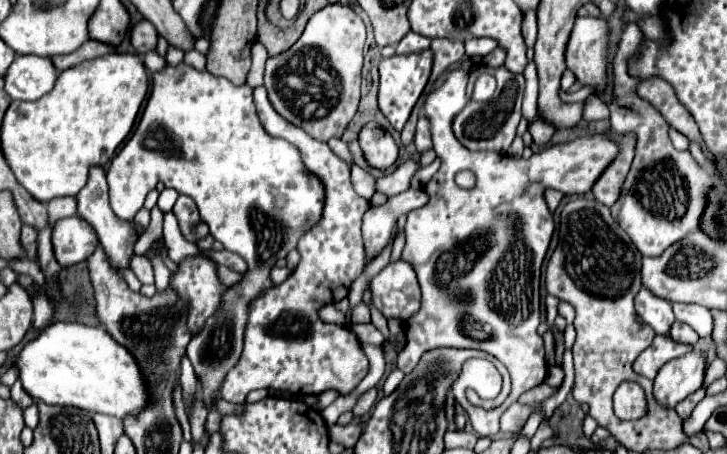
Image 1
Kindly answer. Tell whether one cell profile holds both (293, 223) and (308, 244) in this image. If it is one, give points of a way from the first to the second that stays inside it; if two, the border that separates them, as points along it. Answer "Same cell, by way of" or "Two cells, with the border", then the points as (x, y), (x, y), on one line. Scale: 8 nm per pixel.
Two cells, with the border (307, 171), (320, 179), (321, 187), (325, 189), (325, 204), (320, 220), (316, 222), (313, 228), (310, 228), (310, 231), (300, 236), (297, 249)

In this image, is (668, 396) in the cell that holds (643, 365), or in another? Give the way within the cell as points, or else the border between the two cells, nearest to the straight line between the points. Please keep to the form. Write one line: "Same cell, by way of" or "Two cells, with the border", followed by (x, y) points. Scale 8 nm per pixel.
Two cells, with the border (653, 381), (664, 364), (678, 356), (691, 352), (695, 347)

